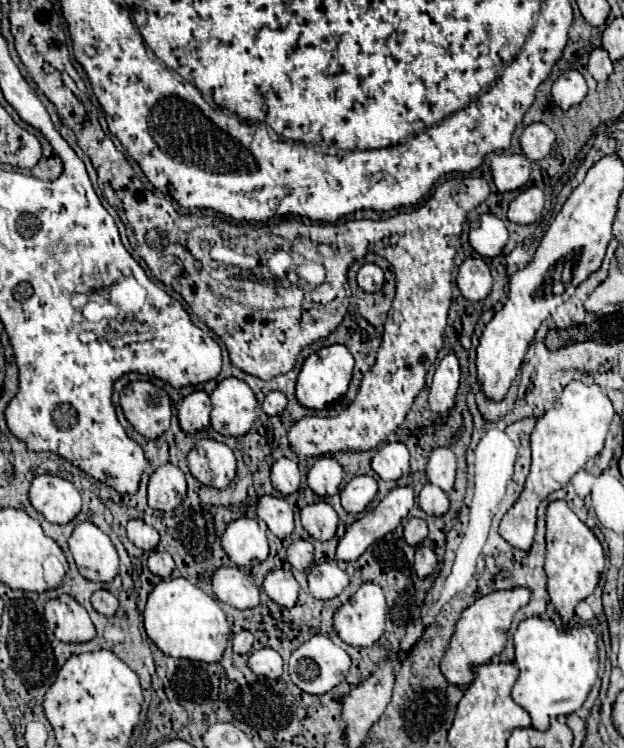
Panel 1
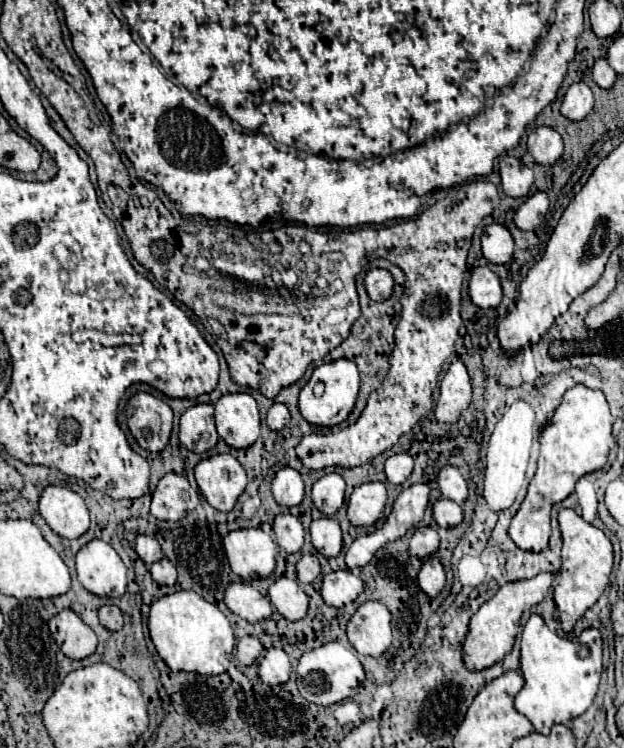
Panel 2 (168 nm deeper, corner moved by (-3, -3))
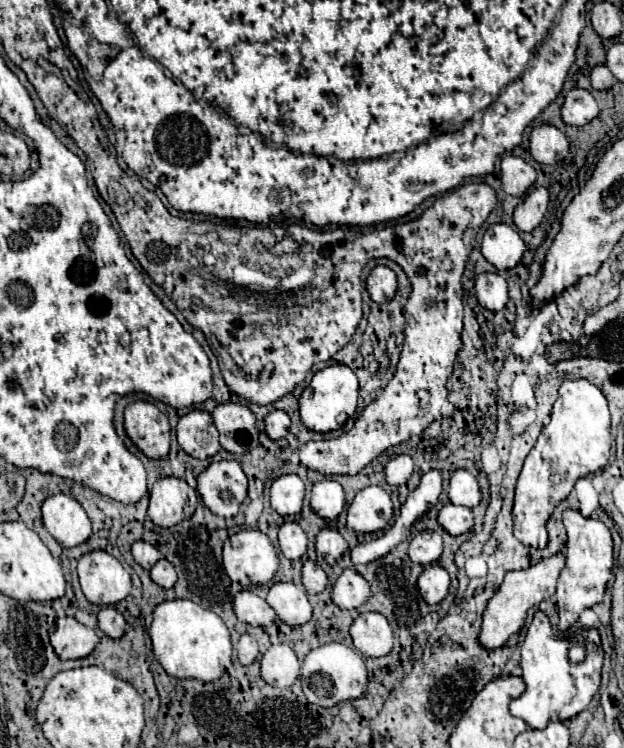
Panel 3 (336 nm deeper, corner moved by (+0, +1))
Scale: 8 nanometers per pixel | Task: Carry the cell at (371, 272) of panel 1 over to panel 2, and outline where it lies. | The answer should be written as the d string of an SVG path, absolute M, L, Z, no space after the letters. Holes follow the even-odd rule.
M373 268L365 276L365 288L367 288L367 294L371 300L383 302L393 292L393 276L387 270Z

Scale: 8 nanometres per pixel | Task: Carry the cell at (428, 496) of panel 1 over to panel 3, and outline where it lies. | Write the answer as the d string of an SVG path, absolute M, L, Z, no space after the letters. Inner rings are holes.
M448 502L448 504L444 504L440 508L438 522L452 536L464 534L464 532L472 530L472 526L474 526L472 510L470 508L464 508L464 506L458 506L458 504L452 504L452 502Z

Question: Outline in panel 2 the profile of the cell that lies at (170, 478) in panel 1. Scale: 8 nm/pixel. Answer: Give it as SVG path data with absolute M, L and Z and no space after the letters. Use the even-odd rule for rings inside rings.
M165 474L151 500L151 514L157 520L175 522L185 518L199 504L199 492L189 486L189 480L179 474Z

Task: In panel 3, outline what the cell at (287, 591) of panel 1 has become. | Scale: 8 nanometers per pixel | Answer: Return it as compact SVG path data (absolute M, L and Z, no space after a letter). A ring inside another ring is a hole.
M288 582L272 584L266 602L274 608L274 612L284 624L300 626L312 618L312 606L306 598L306 592L298 590L294 584Z

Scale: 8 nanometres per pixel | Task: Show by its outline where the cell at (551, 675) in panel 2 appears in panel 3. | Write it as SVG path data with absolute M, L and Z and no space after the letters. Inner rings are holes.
M536 610L532 624L528 626L526 638L522 642L522 678L526 682L526 690L520 698L512 700L510 712L522 718L530 728L546 728L552 720L568 720L582 712L600 686L600 670L602 670L602 652L592 648L586 652L586 660L580 664L572 664L568 660L570 642L558 638L544 612Z

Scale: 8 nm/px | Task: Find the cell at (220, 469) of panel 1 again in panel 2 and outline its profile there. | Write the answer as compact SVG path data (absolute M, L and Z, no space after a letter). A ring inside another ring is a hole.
M217 454L195 466L201 496L219 512L231 512L247 486L243 466L231 454Z

